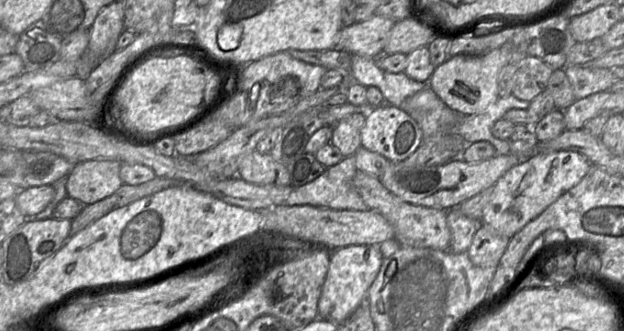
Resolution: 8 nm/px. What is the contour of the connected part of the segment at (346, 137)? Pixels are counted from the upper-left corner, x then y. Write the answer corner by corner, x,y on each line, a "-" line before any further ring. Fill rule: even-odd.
354,113
333,126
330,143
339,149
343,157
354,156
361,146
361,129
364,124
365,114

